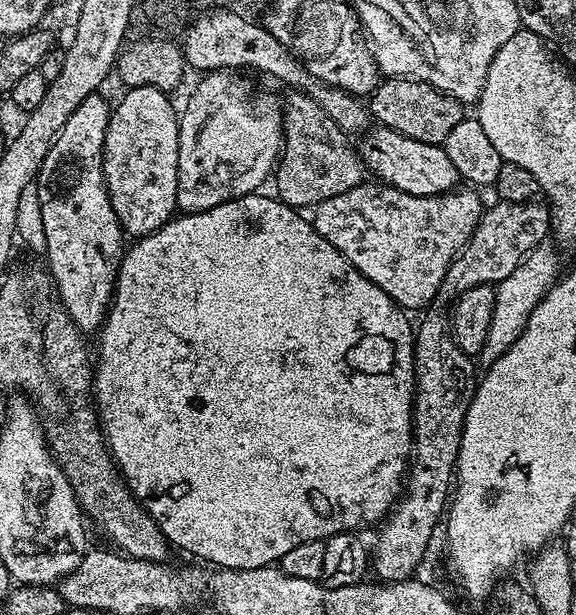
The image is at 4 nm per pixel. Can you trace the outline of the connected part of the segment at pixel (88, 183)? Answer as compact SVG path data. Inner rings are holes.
M98 93L90 95L76 109L76 113L72 113L68 121L64 121L64 129L60 129L52 149L48 149L48 157L44 157L36 180L36 198L47 241L45 266L50 278L54 280L57 298L61 299L66 312L83 333L97 332L105 323L112 306L114 285L118 281L118 266L121 265L124 254L124 232L112 209L112 201L106 188L106 168L102 166L102 146L106 140L112 107L100 96Z

